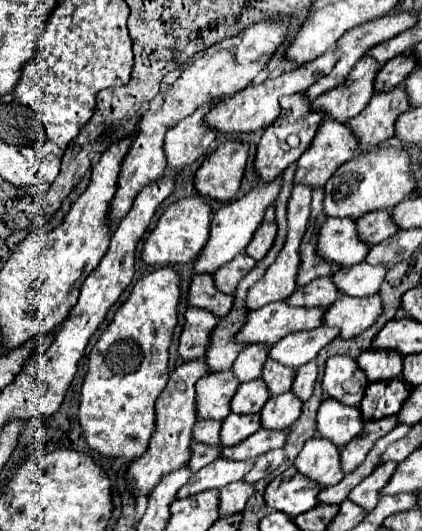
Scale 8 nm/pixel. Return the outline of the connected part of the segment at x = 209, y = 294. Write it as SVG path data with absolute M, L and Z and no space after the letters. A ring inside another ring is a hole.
M199 274L199 276L193 276L191 280L189 292L187 292L187 304L193 308L209 310L217 318L223 318L231 310L233 296L215 290L211 274Z

